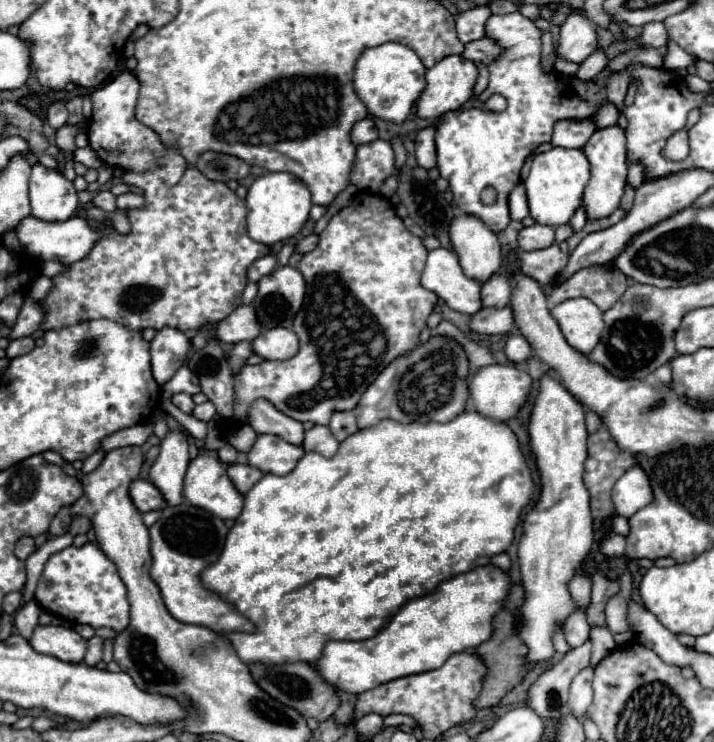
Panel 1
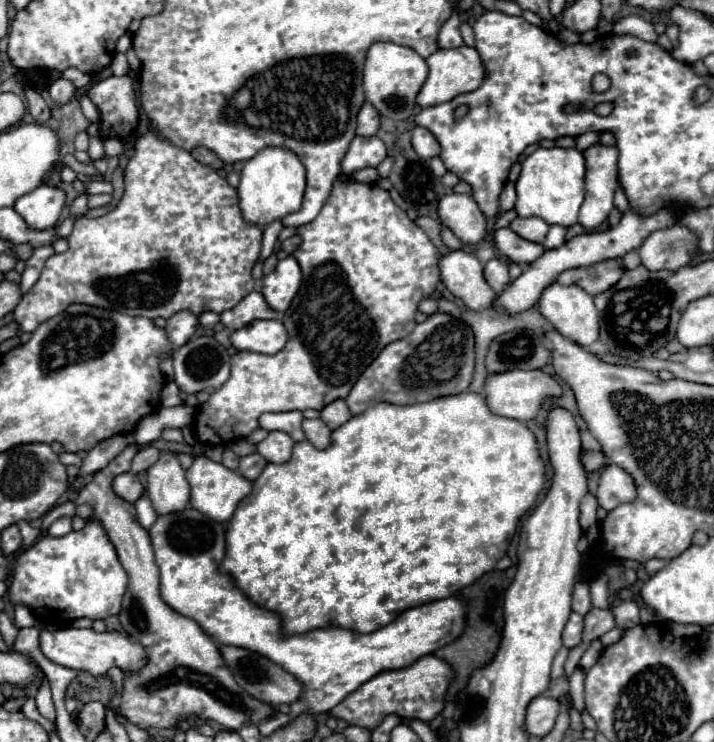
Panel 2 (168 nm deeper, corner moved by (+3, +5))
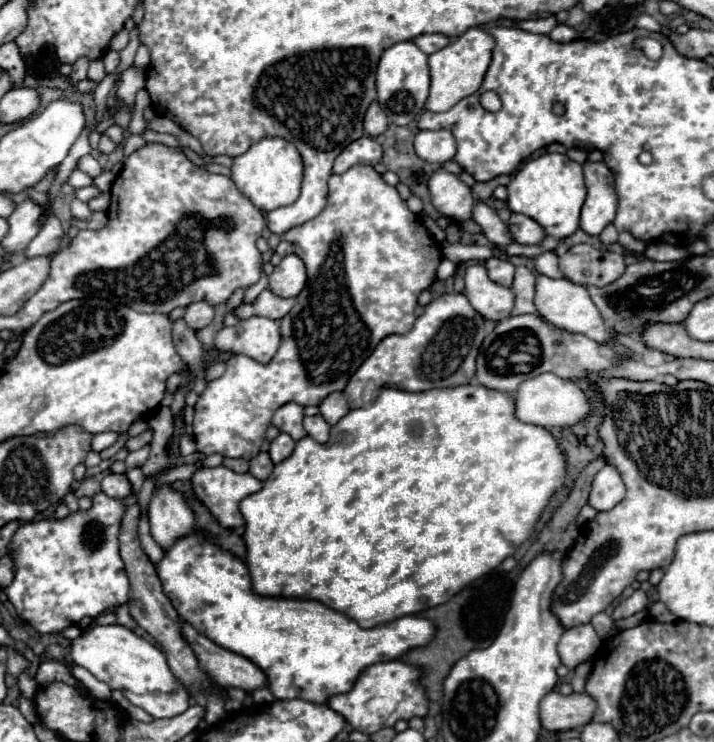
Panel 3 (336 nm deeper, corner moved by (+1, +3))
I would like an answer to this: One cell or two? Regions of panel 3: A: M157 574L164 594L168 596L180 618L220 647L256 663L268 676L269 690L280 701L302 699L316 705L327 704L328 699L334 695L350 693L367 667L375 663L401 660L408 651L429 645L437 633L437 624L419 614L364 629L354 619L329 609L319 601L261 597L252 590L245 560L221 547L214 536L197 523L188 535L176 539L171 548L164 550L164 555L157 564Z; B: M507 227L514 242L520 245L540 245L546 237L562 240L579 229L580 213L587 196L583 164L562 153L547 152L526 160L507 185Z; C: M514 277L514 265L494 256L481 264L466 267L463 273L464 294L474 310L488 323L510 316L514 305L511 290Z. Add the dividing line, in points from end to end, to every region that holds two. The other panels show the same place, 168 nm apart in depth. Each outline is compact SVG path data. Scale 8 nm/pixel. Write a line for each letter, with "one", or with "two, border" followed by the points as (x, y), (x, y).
A: one
B: two, border (508, 213), (512, 211), (528, 215), (536, 220), (549, 235)
C: two, border (483, 262), (489, 278), (503, 286), (510, 287)

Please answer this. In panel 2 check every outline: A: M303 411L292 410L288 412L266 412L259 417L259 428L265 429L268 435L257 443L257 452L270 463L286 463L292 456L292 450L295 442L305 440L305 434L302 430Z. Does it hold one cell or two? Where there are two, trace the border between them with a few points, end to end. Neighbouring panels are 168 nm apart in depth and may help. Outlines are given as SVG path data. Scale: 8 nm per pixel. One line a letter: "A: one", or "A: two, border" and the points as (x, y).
A: two, border (268, 432), (270, 430), (282, 430), (294, 442)

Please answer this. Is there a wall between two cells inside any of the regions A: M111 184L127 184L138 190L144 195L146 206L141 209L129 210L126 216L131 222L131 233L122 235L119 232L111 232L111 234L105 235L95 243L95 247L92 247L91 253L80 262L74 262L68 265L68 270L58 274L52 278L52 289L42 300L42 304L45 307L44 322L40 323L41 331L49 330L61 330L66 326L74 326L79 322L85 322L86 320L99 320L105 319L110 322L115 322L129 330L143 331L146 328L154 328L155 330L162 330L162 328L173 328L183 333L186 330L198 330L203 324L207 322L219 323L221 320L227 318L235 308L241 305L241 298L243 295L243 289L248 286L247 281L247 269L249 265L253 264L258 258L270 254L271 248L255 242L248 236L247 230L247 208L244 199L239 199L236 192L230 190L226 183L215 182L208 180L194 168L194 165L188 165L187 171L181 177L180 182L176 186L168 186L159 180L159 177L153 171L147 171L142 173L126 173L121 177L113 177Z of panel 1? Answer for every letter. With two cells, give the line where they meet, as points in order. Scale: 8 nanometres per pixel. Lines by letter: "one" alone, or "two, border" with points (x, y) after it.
A: one

